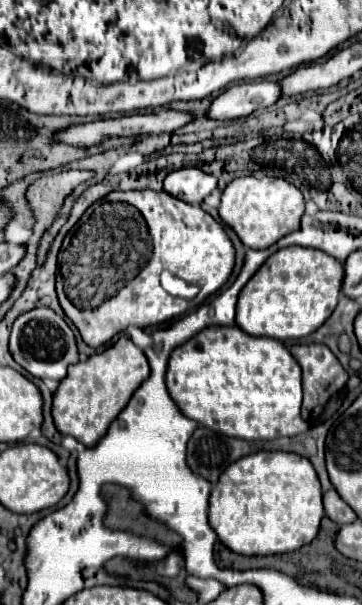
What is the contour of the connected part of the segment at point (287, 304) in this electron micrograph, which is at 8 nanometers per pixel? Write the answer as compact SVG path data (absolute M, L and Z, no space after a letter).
M291 246L281 248L267 258L267 262L243 286L237 302L235 324L253 334L275 340L297 340L313 334L335 310L341 296L343 264L329 254Z

